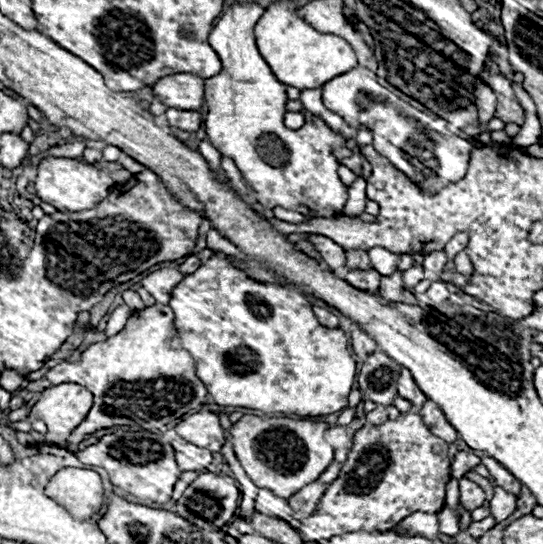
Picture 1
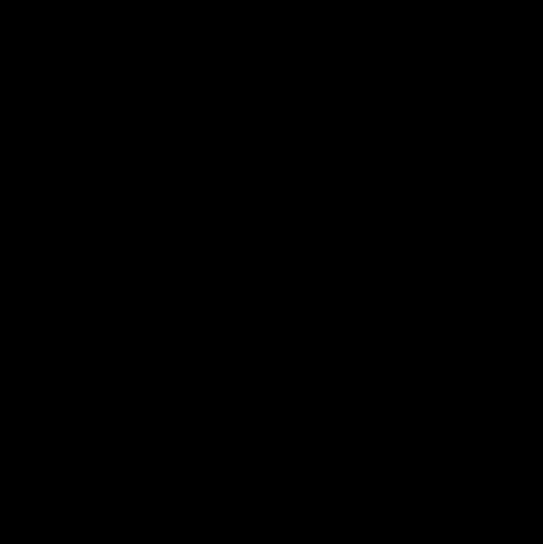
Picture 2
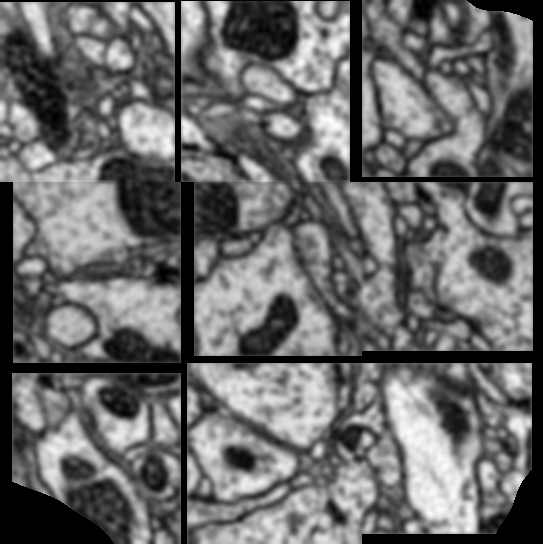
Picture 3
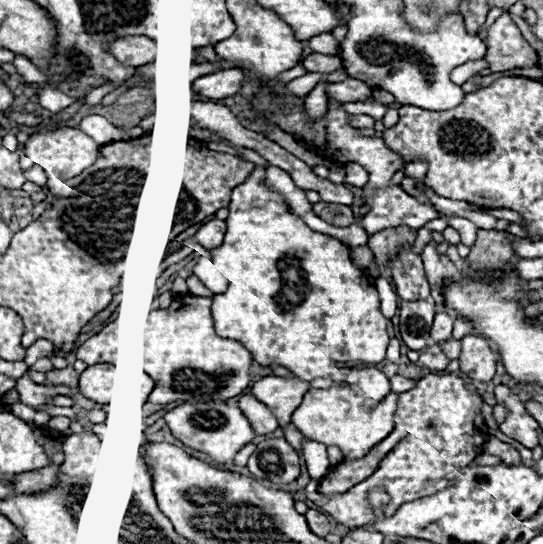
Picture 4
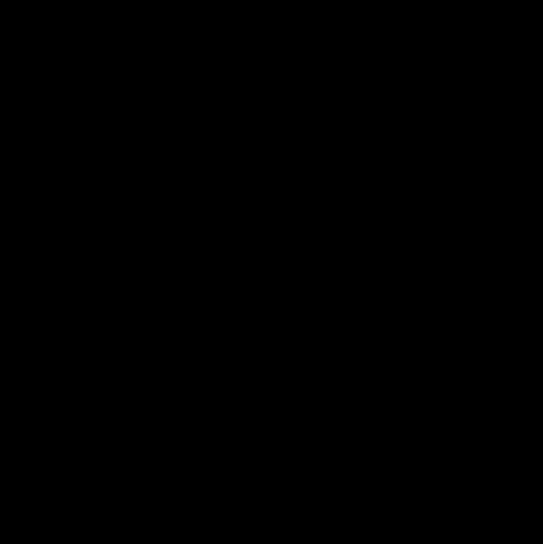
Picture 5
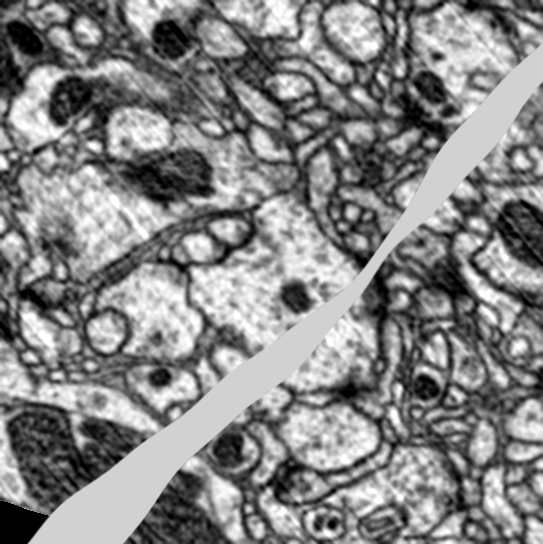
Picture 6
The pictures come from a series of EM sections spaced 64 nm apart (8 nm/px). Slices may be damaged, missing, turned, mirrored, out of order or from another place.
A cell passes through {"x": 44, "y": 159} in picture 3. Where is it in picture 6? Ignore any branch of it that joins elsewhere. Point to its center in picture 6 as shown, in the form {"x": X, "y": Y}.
{"x": 49, "y": 158}

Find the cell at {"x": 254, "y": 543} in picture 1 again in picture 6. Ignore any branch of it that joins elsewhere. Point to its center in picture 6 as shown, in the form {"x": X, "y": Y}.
{"x": 255, "y": 525}

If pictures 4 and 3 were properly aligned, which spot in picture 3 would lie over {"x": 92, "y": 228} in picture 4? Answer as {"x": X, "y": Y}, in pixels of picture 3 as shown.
{"x": 149, "y": 192}

